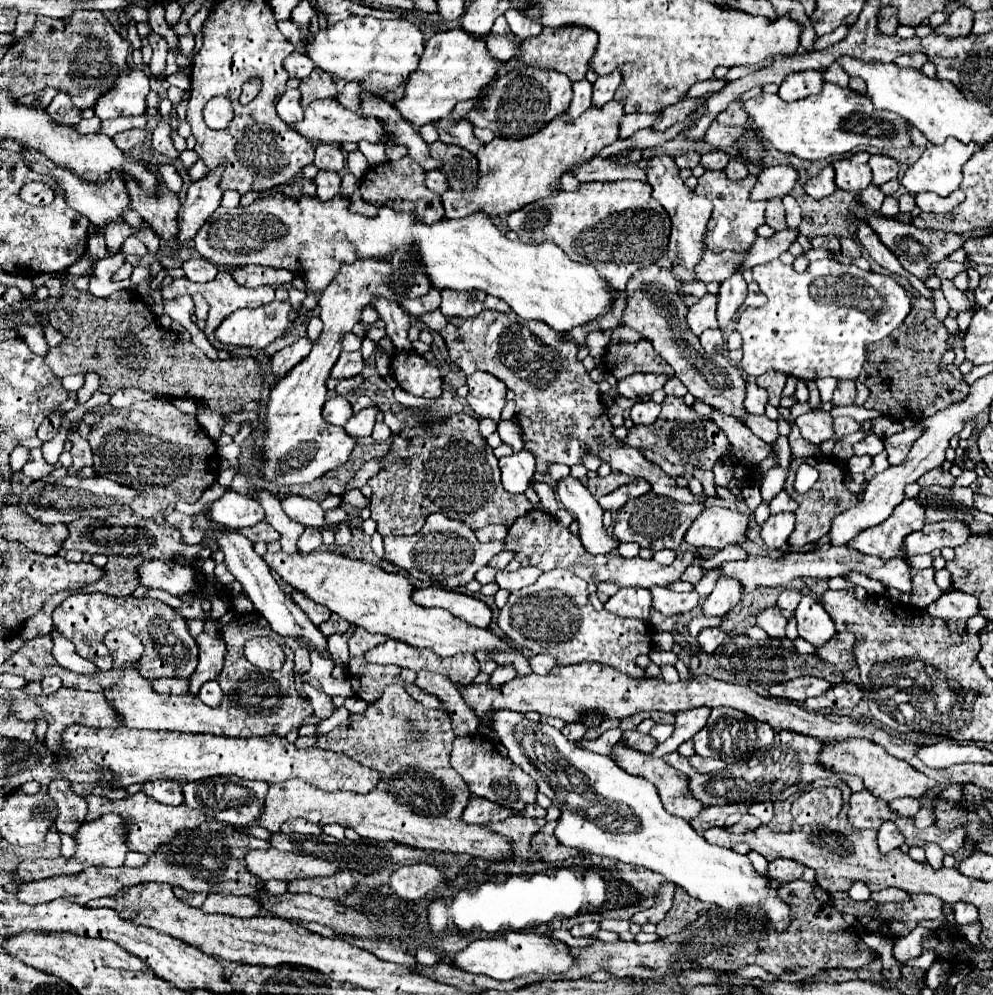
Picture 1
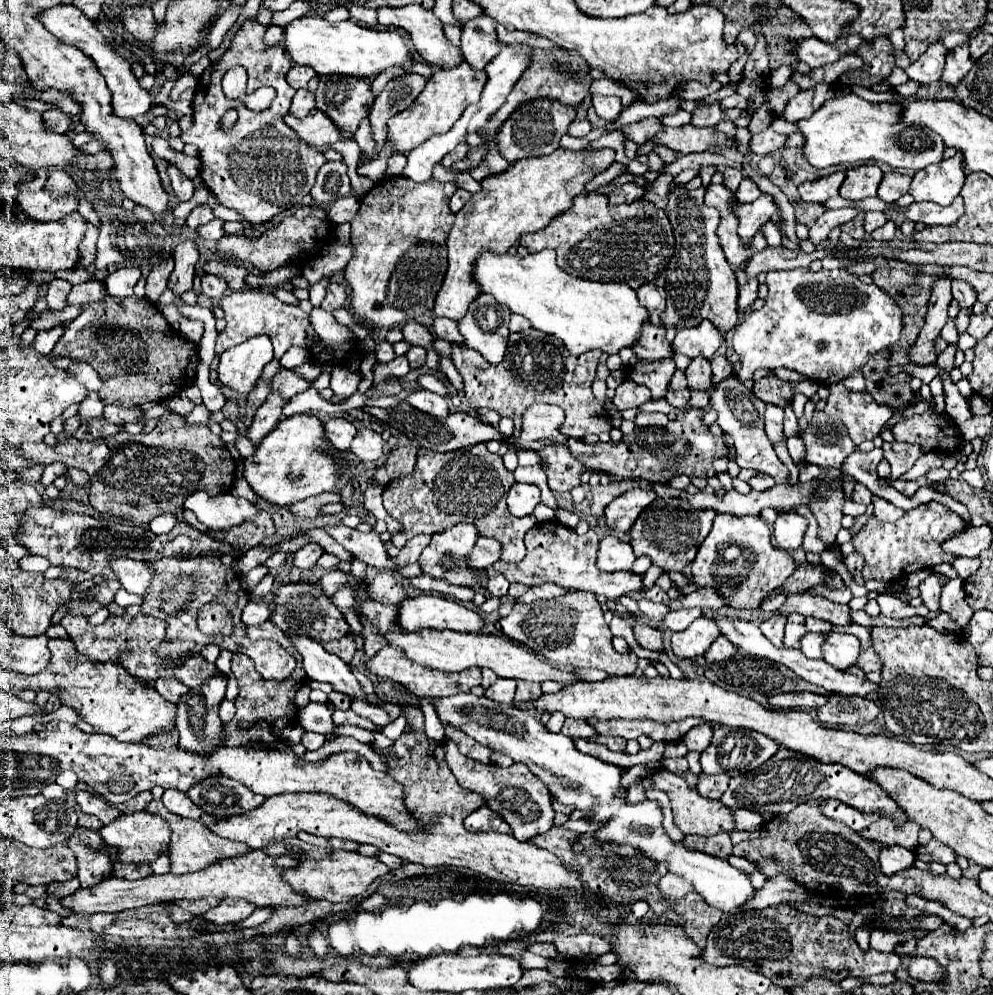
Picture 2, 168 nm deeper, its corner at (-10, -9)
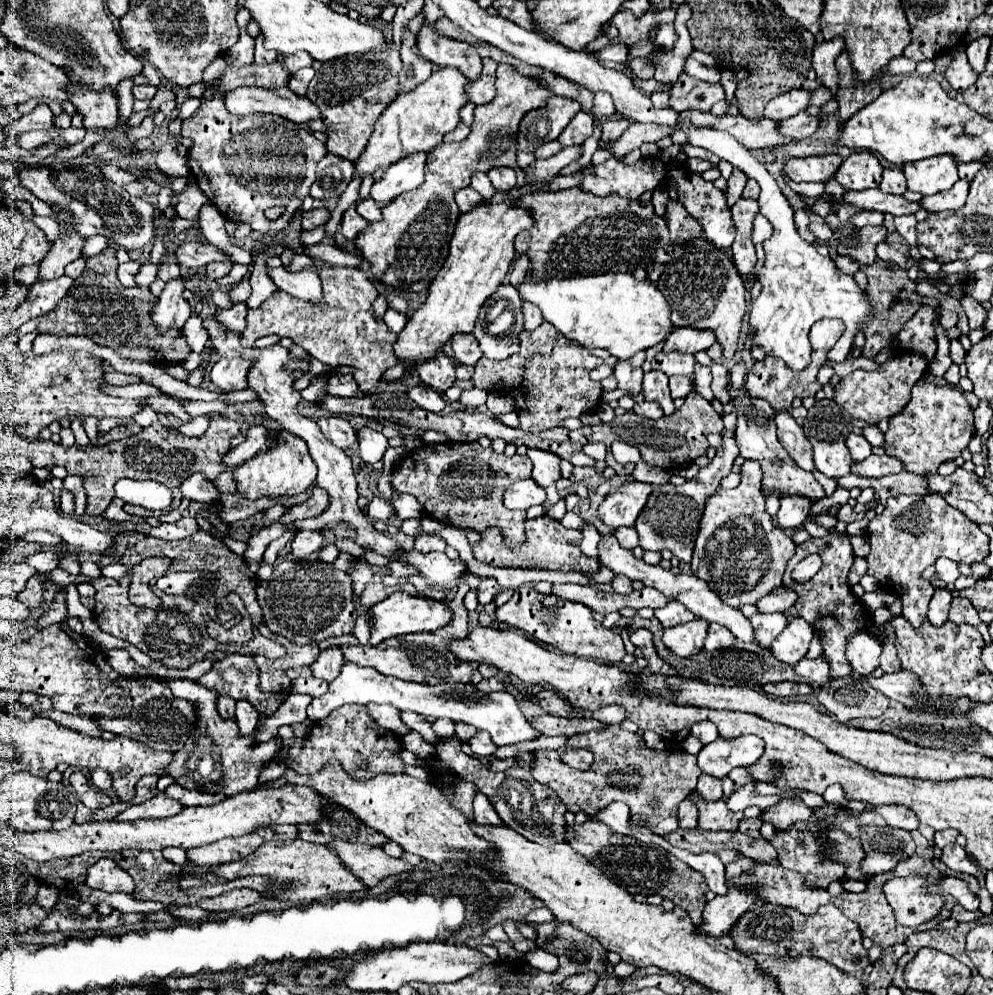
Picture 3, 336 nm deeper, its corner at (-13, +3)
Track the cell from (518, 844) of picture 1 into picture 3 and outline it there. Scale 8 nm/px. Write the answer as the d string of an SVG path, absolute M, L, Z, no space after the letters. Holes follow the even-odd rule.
M587 820L585 824L575 824L575 836L567 844L585 856L591 864L603 868L603 872L623 886L629 894L659 894L663 898L673 900L677 906L687 910L695 926L703 924L703 906L707 904L707 882L701 872L689 868L681 860L677 860L671 852L661 846L647 846L645 842L613 832L607 824L597 820Z

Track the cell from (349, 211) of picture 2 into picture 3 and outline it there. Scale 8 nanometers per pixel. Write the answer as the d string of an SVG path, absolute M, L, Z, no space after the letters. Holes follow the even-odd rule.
M355 204L345 210L343 222L341 222L341 232L343 232L345 238L353 240L365 226L367 226L367 220L357 212L357 206Z

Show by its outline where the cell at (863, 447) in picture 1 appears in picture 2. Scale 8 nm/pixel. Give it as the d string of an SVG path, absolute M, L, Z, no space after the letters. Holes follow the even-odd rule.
M874 448L874 450L870 450L870 452L856 450L856 452L852 452L852 454L844 460L842 472L848 474L848 476L852 476L856 482L864 484L874 496L886 498L888 502L892 502L894 506L898 506L898 508L902 508L902 510L912 510L912 508L916 508L916 506L920 506L920 504L930 502L930 500L938 500L938 502L958 514L962 519L969 523L971 522L967 508L948 495L922 487L916 492L916 498L910 500L910 498L900 496L898 491L892 487L881 486L880 482L878 482L878 474L876 474L876 466L878 466L880 460L882 460L882 448Z

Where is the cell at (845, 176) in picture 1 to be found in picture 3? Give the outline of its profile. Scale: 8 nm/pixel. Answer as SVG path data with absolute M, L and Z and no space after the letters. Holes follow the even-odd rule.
M853 152L835 172L835 180L845 190L867 190L879 186L881 172L883 166L877 156L873 156L871 152Z

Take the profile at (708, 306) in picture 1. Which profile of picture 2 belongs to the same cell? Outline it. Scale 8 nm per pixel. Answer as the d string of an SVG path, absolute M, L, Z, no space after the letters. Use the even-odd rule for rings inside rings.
M702 322L692 330L678 330L672 342L672 350L688 358L702 356L710 360L722 342L724 336L716 330L716 326L712 326L712 322Z

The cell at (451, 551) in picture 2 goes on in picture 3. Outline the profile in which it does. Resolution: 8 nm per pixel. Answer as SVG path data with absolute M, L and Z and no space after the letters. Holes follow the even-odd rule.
M423 534L423 536L415 538L415 550L419 550L419 552L433 552L433 550L445 552L445 548L447 548L447 542L437 534L431 534L431 536Z

